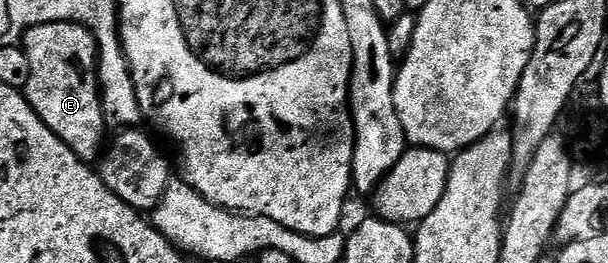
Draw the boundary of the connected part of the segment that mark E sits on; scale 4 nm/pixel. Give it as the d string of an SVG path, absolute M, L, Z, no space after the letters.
M58 21L57 23L45 23L33 27L23 34L22 48L27 51L29 59L29 83L25 90L25 96L37 111L40 126L46 132L57 135L77 159L88 163L98 162L105 149L103 141L103 99L99 88L100 74L97 72L97 58L99 46L95 43L95 37L83 25L75 25L71 21Z

